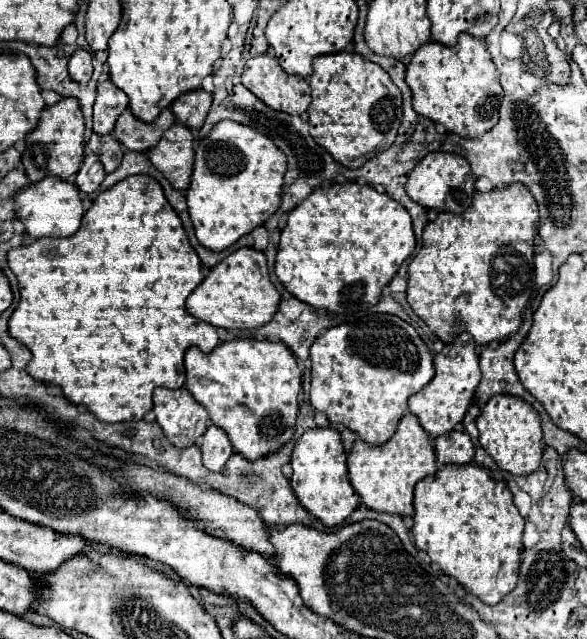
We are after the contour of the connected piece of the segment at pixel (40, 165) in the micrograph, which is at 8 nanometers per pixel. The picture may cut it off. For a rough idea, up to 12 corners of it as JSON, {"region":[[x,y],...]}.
{"region":[[74,97],[42,111],[22,165],[32,183],[70,179],[84,157]]}

